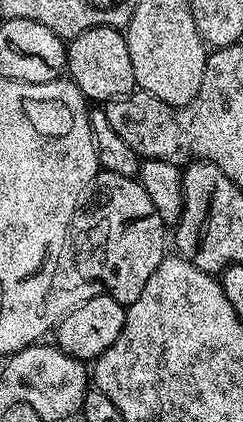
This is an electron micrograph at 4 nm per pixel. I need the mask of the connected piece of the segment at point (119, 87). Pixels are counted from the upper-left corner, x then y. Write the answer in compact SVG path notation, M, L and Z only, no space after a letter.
M98 26L71 37L66 44L66 72L88 102L117 100L137 91L128 38L118 28Z

